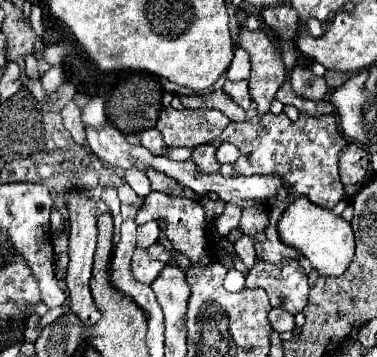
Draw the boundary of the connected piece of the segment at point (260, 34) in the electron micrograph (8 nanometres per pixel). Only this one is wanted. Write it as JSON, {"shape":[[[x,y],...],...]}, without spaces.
{"shape":[[[241,28],[239,46],[251,58],[251,76],[249,76],[249,94],[255,100],[259,114],[265,114],[285,80],[285,68],[281,56],[275,48],[275,42],[265,34],[265,30],[247,30]]]}

